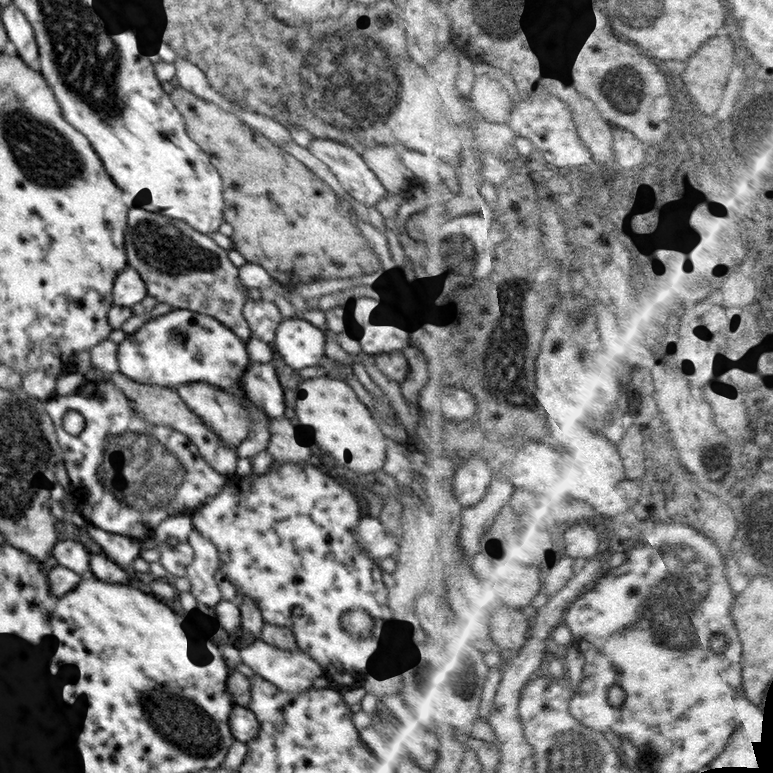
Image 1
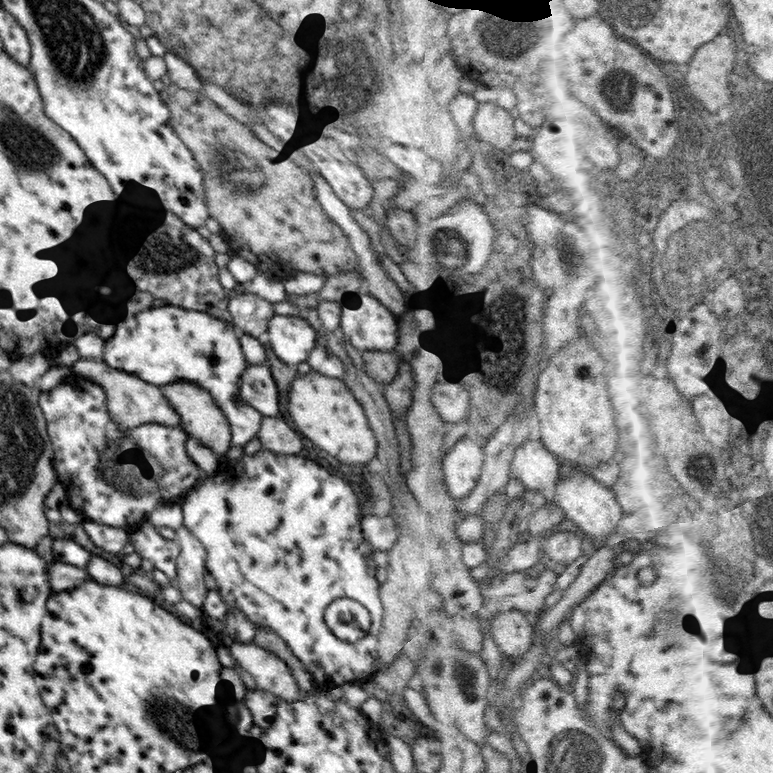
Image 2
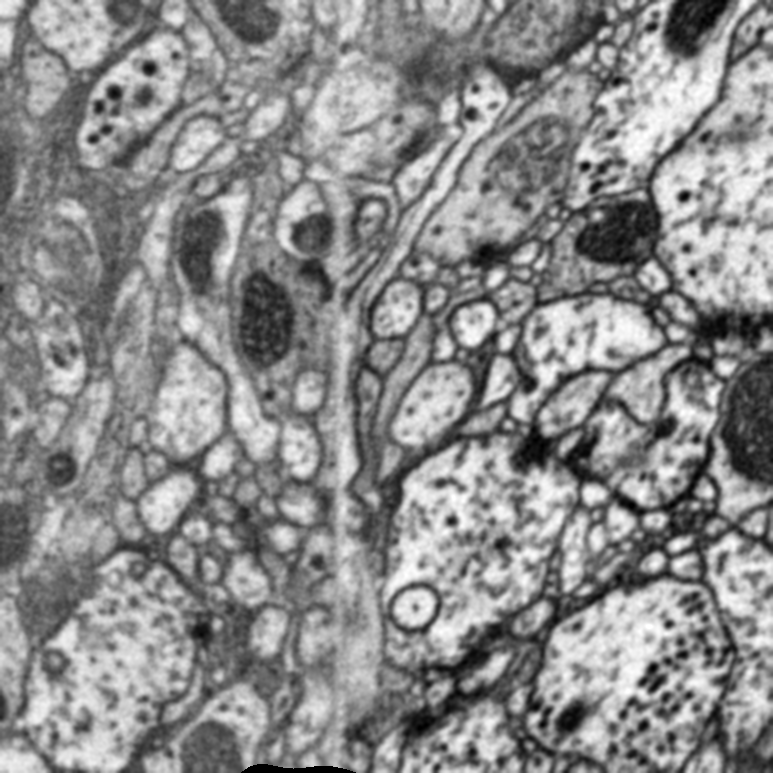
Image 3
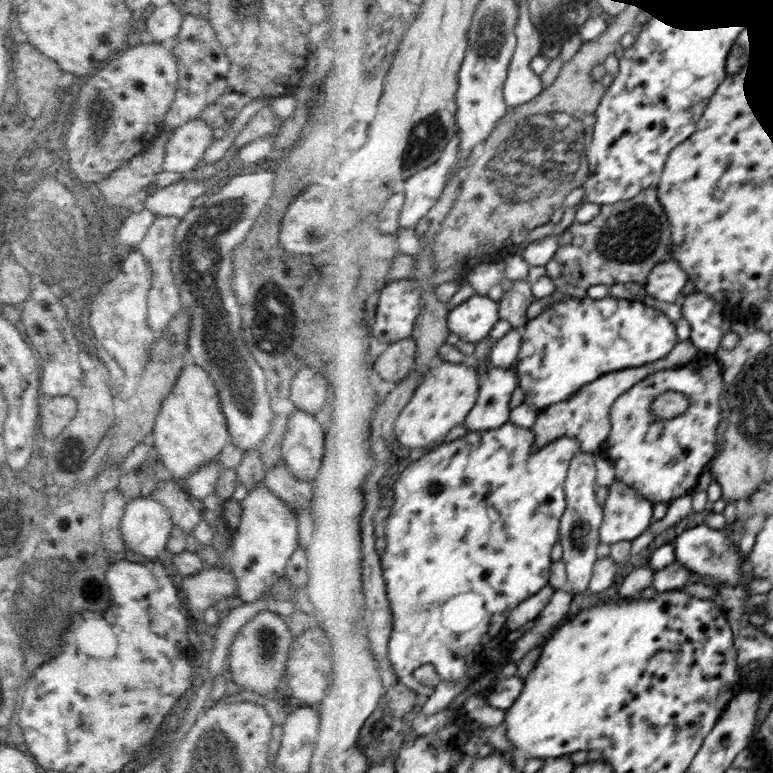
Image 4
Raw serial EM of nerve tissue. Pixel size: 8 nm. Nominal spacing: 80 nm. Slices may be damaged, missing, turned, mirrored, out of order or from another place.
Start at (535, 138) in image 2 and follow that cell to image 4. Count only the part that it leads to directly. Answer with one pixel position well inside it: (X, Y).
(185, 144)

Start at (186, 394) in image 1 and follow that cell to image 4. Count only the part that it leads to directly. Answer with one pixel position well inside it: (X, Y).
(584, 416)

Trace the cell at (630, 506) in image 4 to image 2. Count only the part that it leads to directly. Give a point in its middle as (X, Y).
(163, 552)

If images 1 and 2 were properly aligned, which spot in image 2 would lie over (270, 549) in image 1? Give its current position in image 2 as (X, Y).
(260, 543)

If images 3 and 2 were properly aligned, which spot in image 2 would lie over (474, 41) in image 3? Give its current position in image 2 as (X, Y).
(289, 55)

